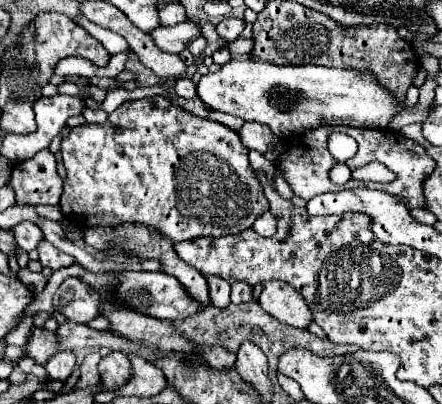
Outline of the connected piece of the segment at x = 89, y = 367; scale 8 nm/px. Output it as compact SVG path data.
M98 351L88 354L80 366L80 377L76 388L86 388L99 382L98 364L102 356Z

